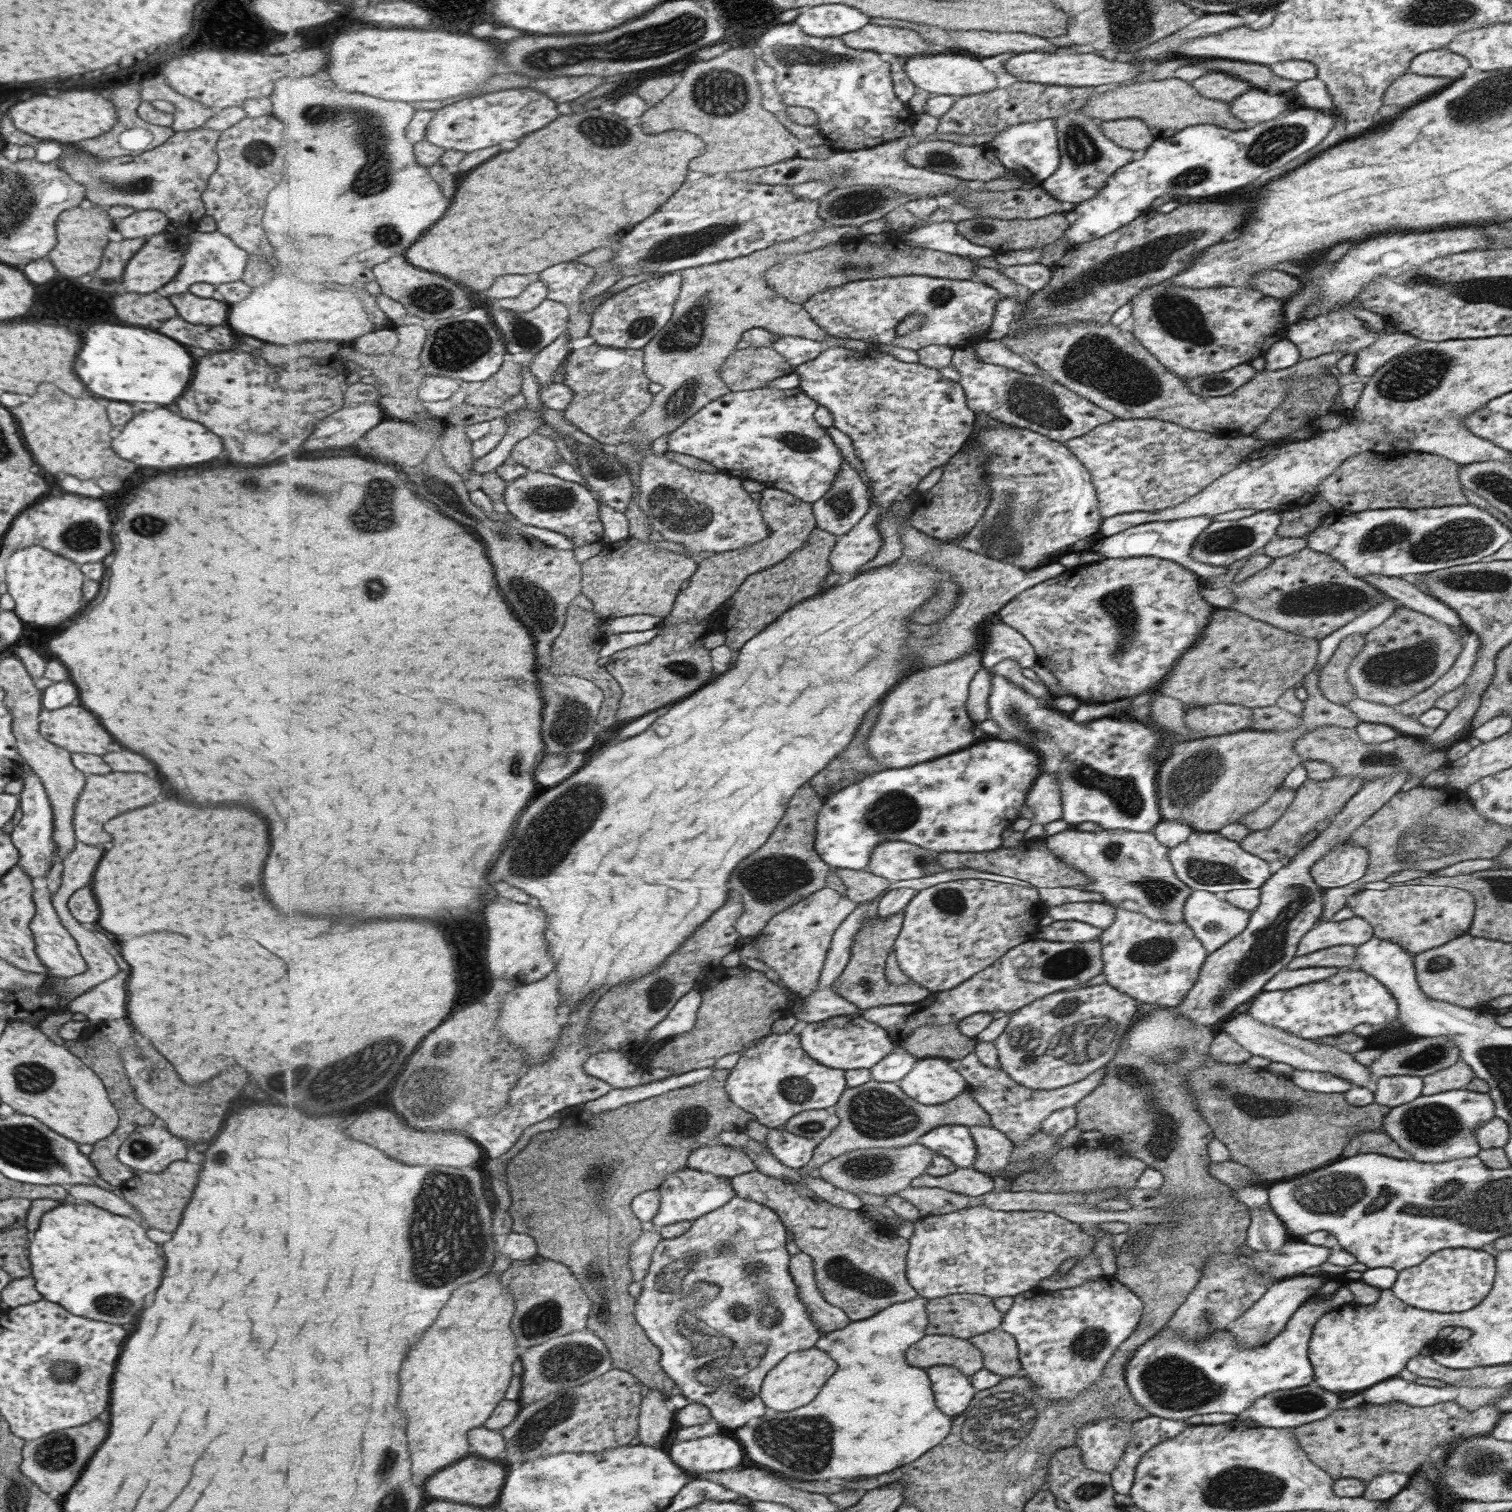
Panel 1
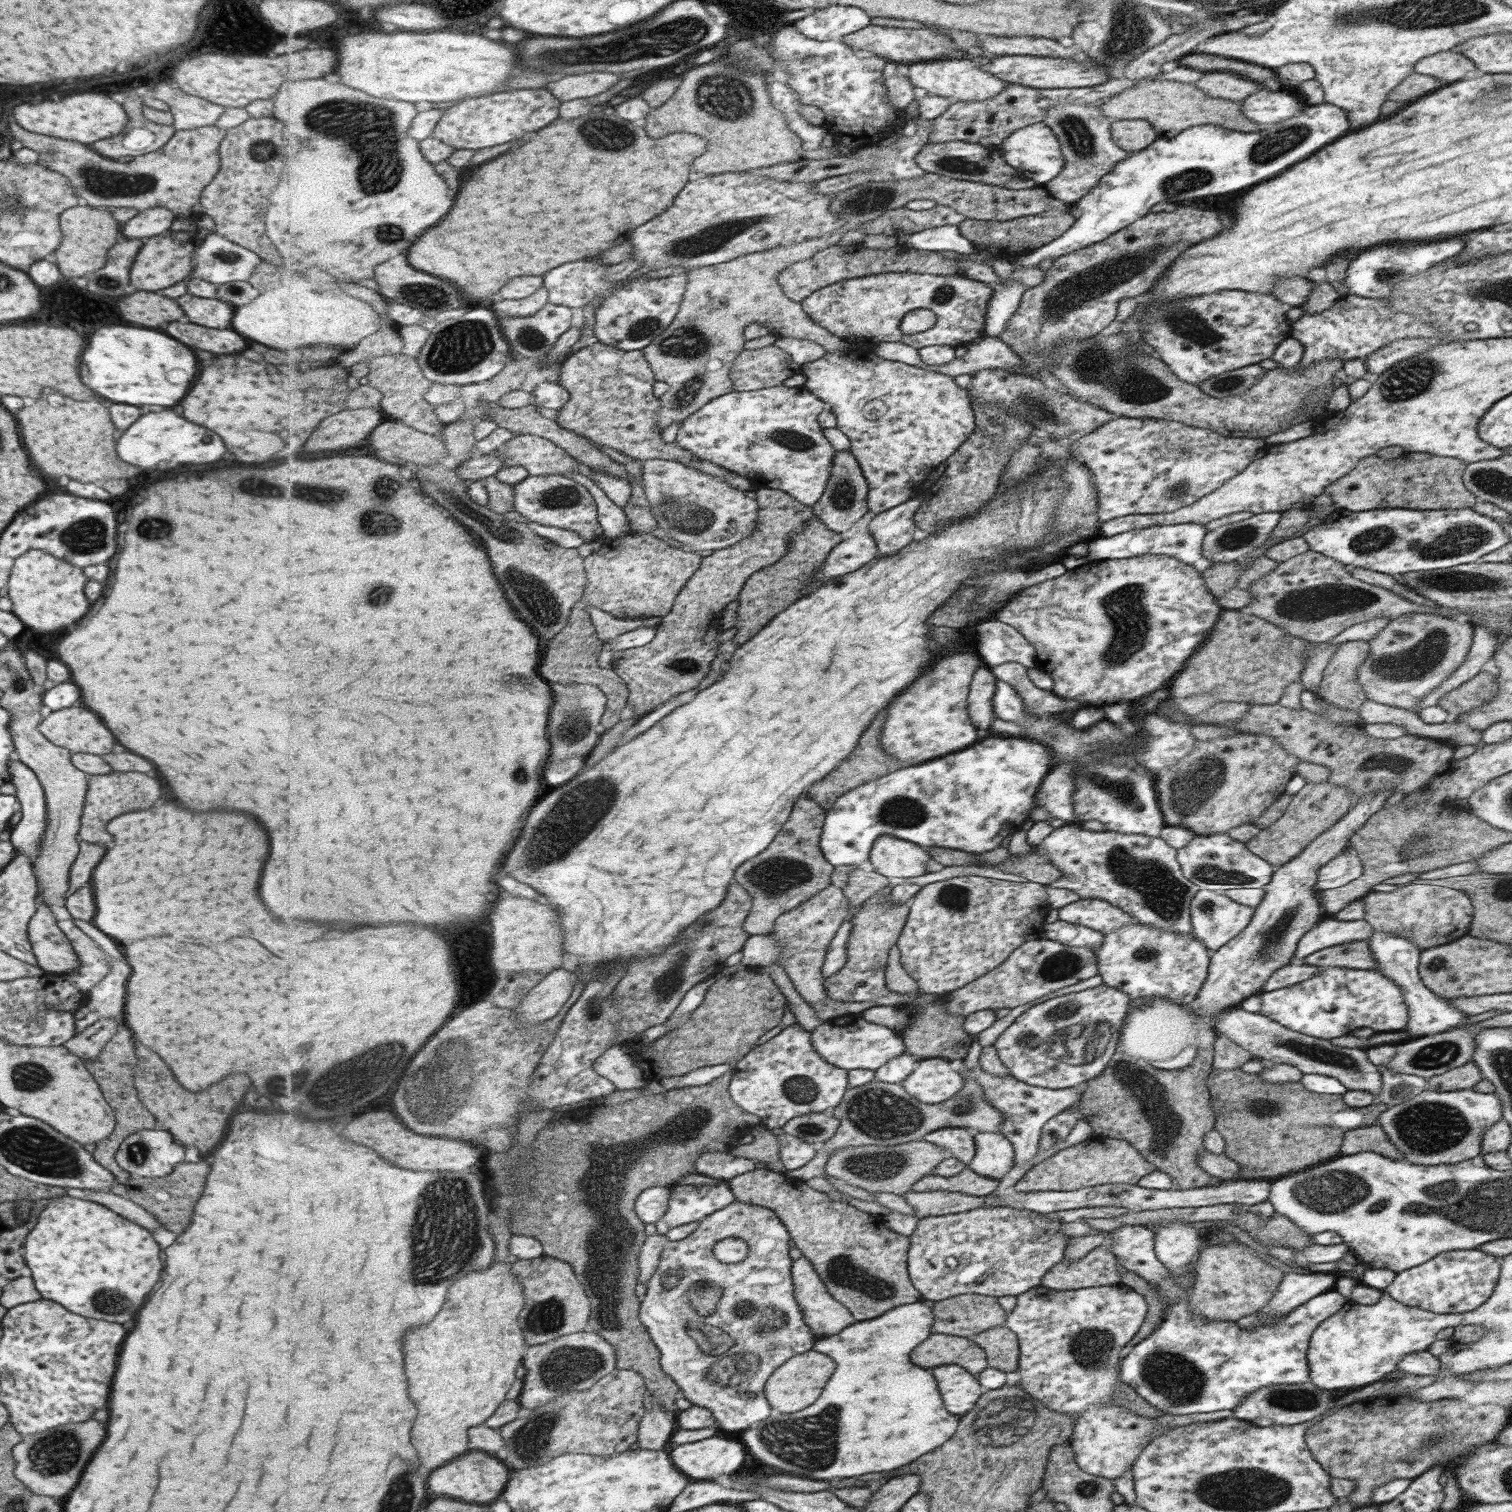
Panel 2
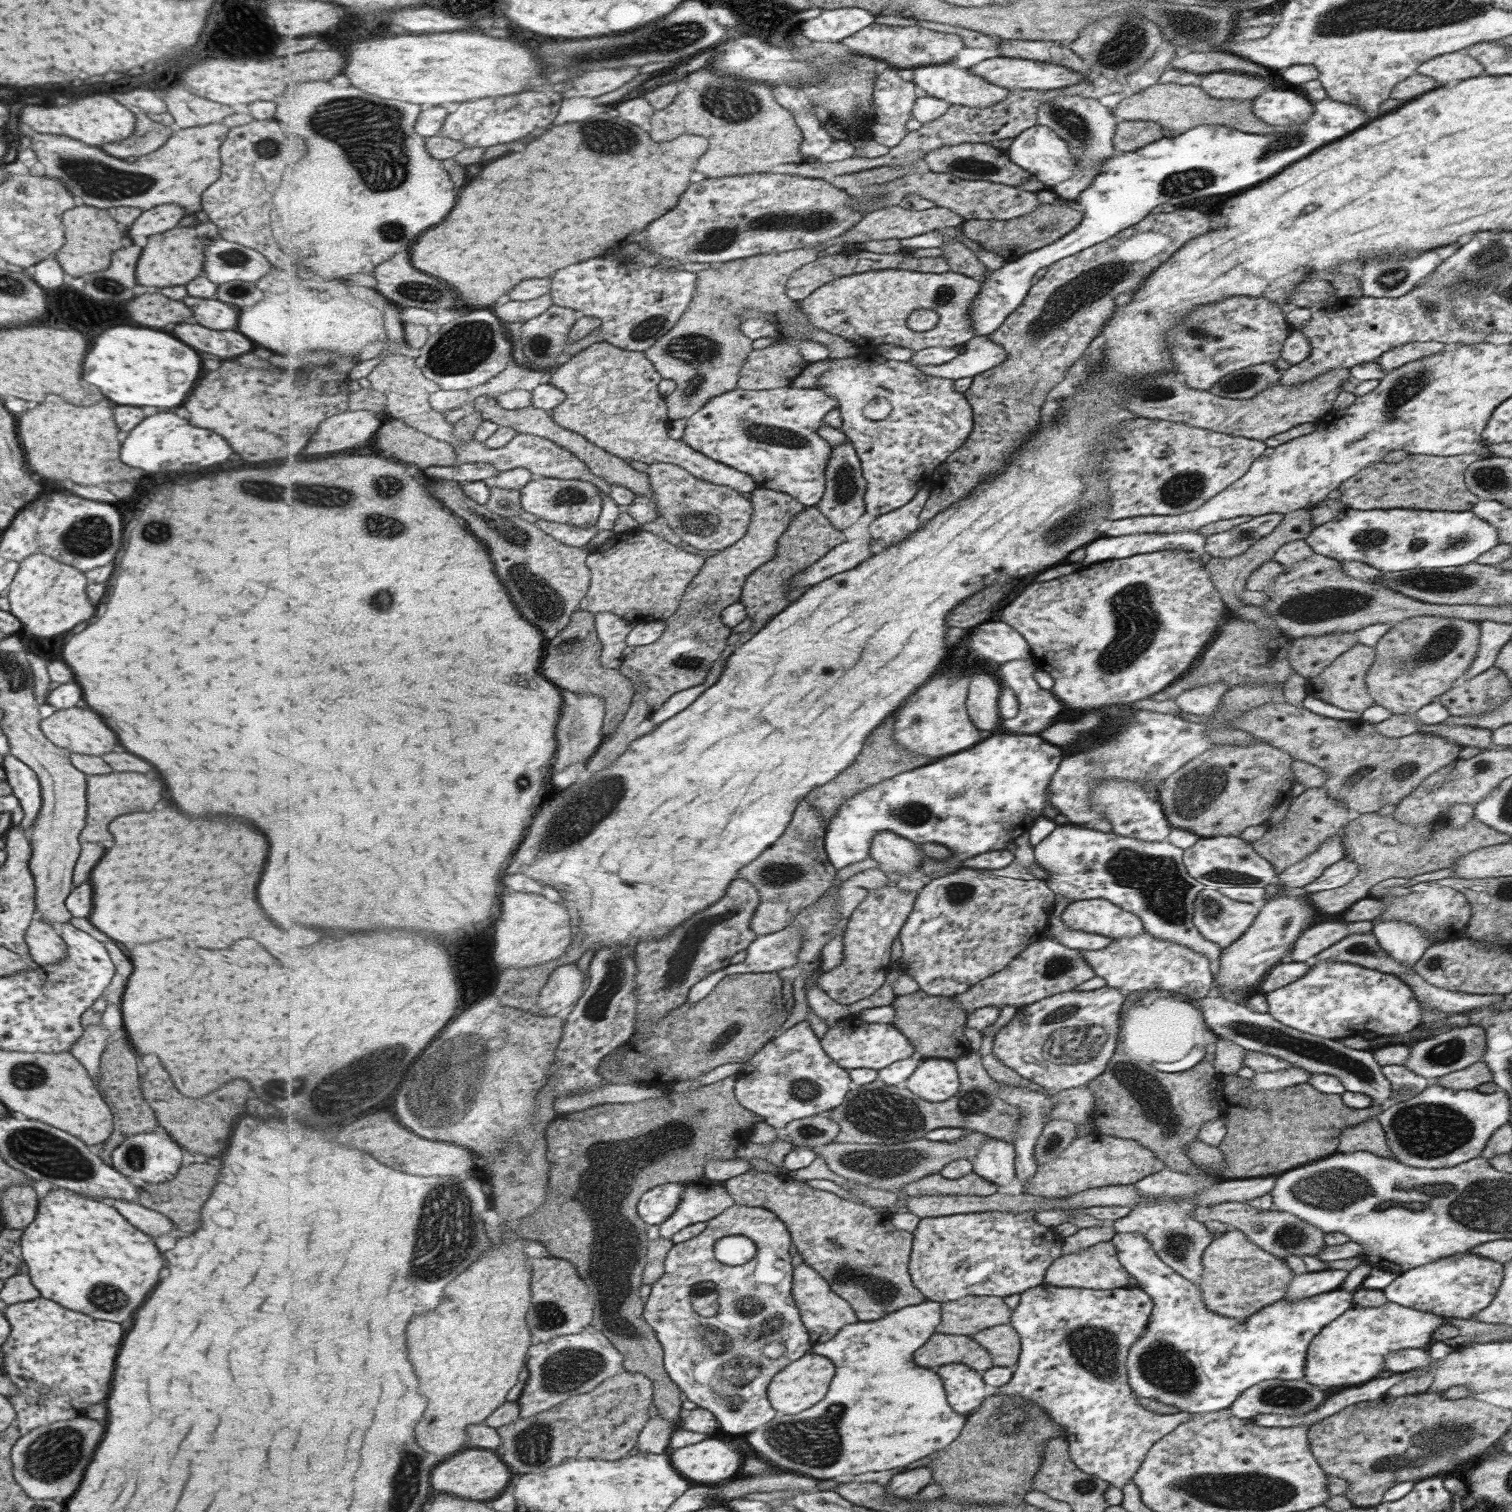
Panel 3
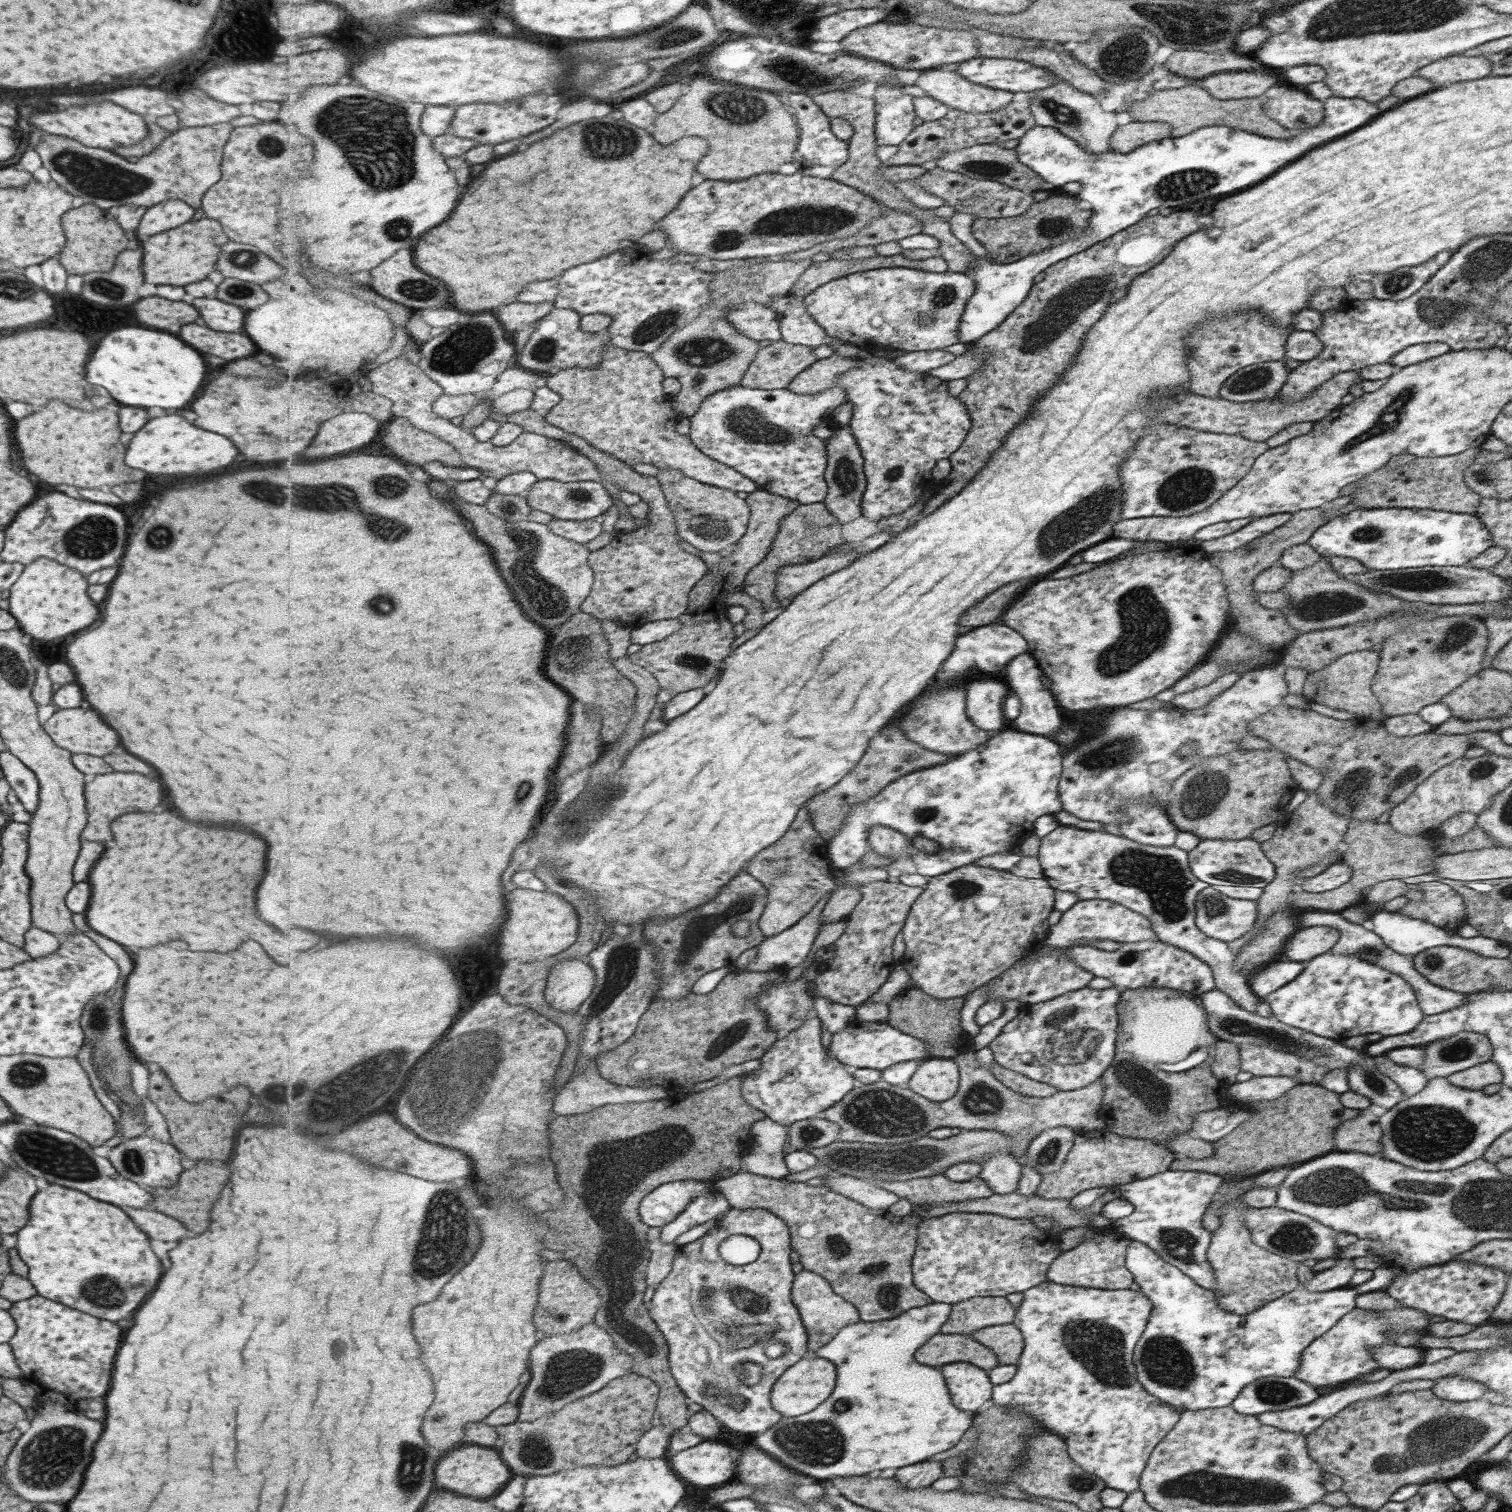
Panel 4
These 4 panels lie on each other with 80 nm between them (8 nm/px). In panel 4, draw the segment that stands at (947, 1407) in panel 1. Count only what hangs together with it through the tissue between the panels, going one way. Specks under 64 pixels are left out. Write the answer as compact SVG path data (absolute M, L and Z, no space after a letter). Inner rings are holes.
M1044 1281L1043 1283L1037 1284L1036 1287L1028 1288L1027 1291L1023 1291L1022 1293L1023 1298L1021 1304L1016 1307L1016 1313L1011 1322L1012 1326L1020 1330L1024 1339L1023 1353L1020 1355L1019 1362L1015 1364L1016 1371L1013 1378L1007 1382L993 1386L989 1378L989 1371L977 1368L977 1365L966 1362L946 1364L941 1369L948 1382L953 1404L962 1411L975 1413L975 1410L977 1410L985 1400L992 1398L994 1404L1008 1408L1010 1414L1014 1414L1014 1416L1030 1416L1030 1418L1036 1420L1040 1426L1043 1426L1047 1432L1061 1437L1065 1441L1065 1444L1068 1444L1069 1456L1072 1457L1082 1469L1093 1473L1096 1477L1100 1477L1100 1479L1104 1481L1105 1487L1115 1488L1126 1493L1138 1490L1140 1486L1139 1478L1144 1470L1150 1452L1160 1441L1160 1438L1167 1435L1169 1430L1173 1428L1173 1425L1179 1420L1180 1415L1170 1404L1160 1401L1156 1396L1148 1393L1136 1379L1137 1376L1135 1374L1135 1367L1133 1366L1132 1354L1136 1342L1143 1333L1147 1319L1149 1318L1152 1307L1151 1302L1149 1302L1149 1299L1139 1290L1083 1288L1077 1285L1055 1284L1053 1281Z

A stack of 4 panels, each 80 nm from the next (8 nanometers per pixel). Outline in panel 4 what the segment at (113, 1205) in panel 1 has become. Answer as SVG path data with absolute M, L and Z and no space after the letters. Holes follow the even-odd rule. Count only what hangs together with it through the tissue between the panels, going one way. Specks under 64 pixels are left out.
M125 1208L125 1212L131 1216L131 1220L153 1240L181 1240L187 1230L181 1223L157 1210L145 1208Z

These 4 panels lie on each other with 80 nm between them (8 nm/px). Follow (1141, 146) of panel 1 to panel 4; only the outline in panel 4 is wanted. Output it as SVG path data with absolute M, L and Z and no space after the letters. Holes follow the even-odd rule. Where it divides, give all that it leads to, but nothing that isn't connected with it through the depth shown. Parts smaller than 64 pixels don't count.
M1136 122L1119 125L1111 136L1111 150L1126 154L1140 146L1170 136L1171 126L1165 123Z

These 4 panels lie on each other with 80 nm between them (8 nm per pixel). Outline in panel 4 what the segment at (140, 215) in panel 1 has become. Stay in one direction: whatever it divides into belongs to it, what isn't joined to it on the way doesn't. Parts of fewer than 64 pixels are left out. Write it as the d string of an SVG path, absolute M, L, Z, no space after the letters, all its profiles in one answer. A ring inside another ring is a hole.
M167 199L154 204L141 215L137 234L153 236L157 232L181 227L193 216L194 208L179 199Z

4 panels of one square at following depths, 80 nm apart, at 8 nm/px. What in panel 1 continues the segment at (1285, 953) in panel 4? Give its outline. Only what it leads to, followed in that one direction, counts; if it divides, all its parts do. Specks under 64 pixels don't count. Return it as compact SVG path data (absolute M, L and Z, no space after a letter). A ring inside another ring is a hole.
M1351 917L1343 921L1316 922L1300 939L1296 948L1296 956L1308 955L1322 948L1351 945L1354 947L1367 942L1375 934L1372 925L1359 917Z

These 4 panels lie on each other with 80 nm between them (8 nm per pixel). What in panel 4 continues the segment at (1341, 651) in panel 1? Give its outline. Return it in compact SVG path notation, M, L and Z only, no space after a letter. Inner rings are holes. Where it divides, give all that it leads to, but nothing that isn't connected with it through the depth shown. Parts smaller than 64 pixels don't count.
M1372 650L1349 652L1340 656L1337 660L1333 660L1322 669L1319 668L1319 670L1313 671L1311 675L1307 675L1305 682L1302 684L1301 695L1307 702L1359 715L1359 719L1367 720L1369 715L1381 711L1377 697L1370 689L1374 674L1379 672L1379 661L1379 655Z

